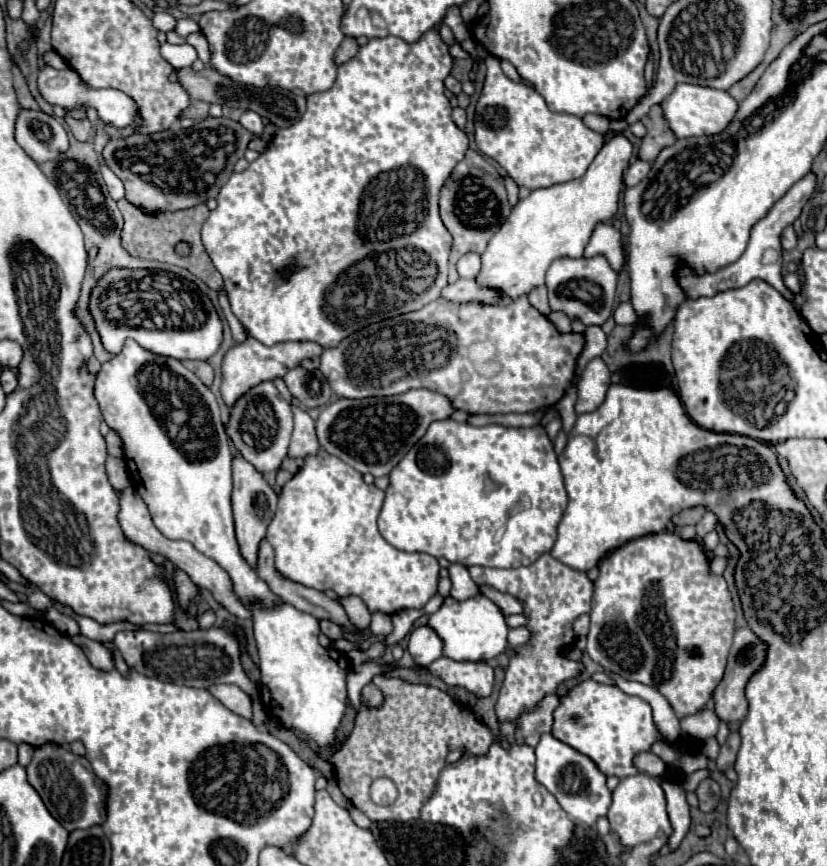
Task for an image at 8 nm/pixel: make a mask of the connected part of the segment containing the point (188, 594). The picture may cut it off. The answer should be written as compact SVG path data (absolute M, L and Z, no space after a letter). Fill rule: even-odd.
M178 572L178 574L174 576L174 584L176 584L176 594L178 594L180 604L182 604L184 608L188 608L188 604L190 604L190 600L192 600L192 596L196 594L198 586L188 578L186 572Z

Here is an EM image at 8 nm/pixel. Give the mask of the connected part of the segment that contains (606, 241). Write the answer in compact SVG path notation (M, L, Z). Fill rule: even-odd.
M598 224L594 228L594 234L584 250L584 256L596 256L596 254L604 254L610 262L610 266L620 272L622 264L624 264L624 252L622 252L622 234L610 226L610 224Z

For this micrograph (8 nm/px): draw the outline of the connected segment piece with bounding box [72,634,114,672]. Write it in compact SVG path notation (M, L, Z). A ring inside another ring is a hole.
M78 634L78 636L72 636L72 640L84 650L84 654L88 656L90 664L98 670L114 670L114 654L110 648L106 648L102 642L94 642L94 640L88 640L86 636Z

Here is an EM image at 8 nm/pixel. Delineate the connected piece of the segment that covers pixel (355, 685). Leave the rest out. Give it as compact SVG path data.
M364 662L362 668L354 668L348 678L346 678L346 686L348 686L348 698L352 700L354 708L358 710L358 700L360 700L360 692L366 684L372 682L374 676L378 674L384 674L384 672L390 672L394 670L396 666L392 664L378 664L378 662Z

